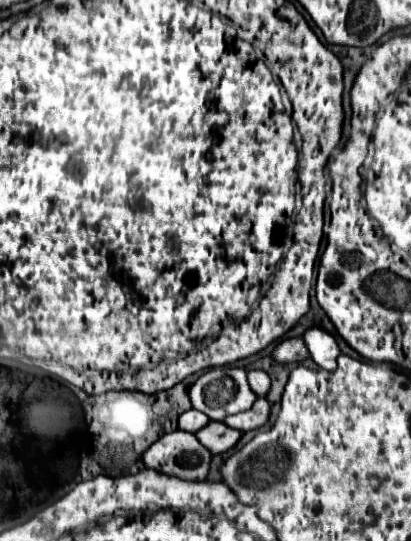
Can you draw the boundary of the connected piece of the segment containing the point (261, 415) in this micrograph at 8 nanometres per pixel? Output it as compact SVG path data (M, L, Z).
M258 398L250 410L226 416L222 422L240 432L248 432L248 430L256 430L256 428L264 426L268 420L268 414L270 414L270 406L268 406L266 398Z

